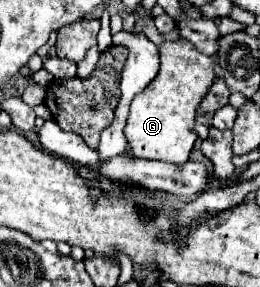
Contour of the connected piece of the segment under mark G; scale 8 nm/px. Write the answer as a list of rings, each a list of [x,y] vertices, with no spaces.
[[[183,38],[165,40],[159,48],[159,56],[159,74],[131,102],[131,114],[125,126],[125,136],[131,154],[137,158],[183,164],[187,162],[189,152],[197,140],[197,132],[193,130],[197,108],[207,96],[217,74],[213,60],[207,54],[201,54],[191,42]]]

